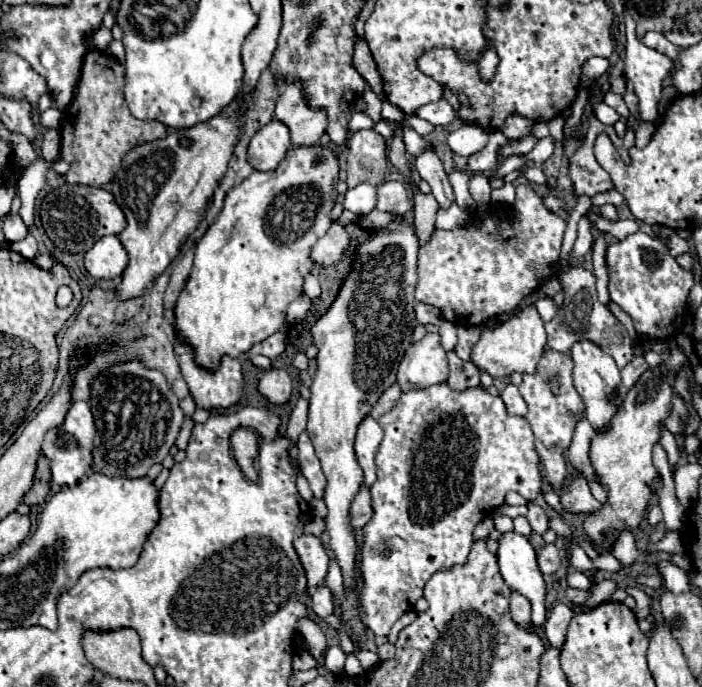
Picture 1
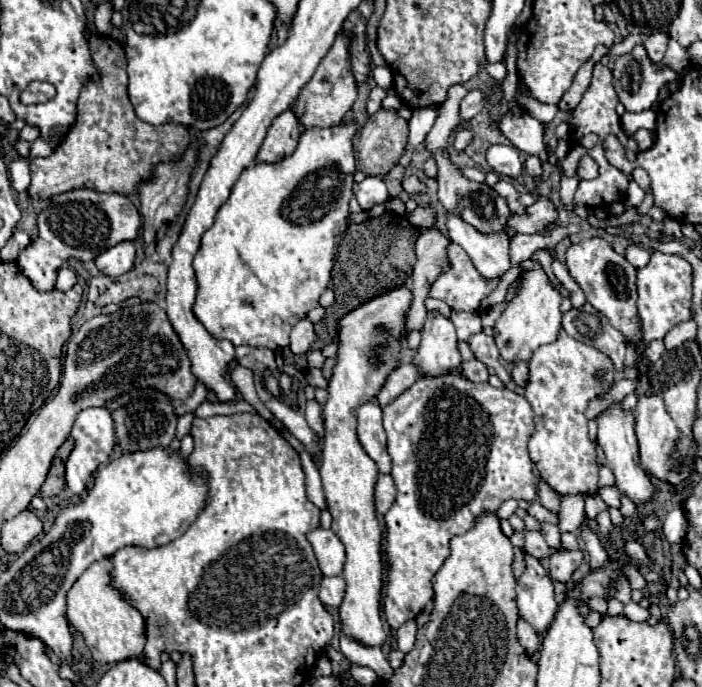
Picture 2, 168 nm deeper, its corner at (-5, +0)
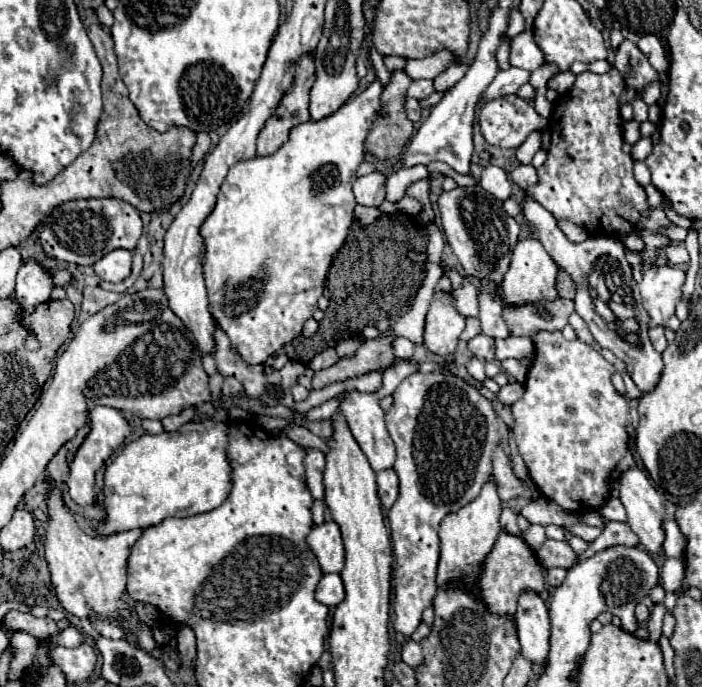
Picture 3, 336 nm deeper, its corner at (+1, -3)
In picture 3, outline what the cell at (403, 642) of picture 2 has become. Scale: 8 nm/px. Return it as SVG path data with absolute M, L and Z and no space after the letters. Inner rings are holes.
M414 641L404 643L404 647L402 647L402 661L406 665L410 665L410 667L420 667L420 663L424 661L424 655L422 655L420 645L414 643Z

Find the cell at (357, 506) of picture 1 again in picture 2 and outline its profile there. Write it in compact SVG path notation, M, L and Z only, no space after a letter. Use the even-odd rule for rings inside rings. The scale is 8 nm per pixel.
M378 476L378 482L376 482L376 490L374 490L374 506L376 506L376 514L382 516L388 512L388 508L392 506L396 498L396 488L394 488L394 482L390 476Z

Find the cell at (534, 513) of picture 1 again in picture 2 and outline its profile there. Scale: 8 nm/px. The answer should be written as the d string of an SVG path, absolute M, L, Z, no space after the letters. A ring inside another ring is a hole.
M542 524L542 536L546 538L546 542L550 544L550 548L554 548L554 550L558 550L560 548L560 530L558 530L558 526L556 524Z

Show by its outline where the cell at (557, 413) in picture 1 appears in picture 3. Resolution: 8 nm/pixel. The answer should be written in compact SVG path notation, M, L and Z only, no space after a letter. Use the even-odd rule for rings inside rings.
M540 331L540 335L534 335L532 339L536 345L536 357L524 383L526 393L512 405L514 433L520 455L528 467L530 479L546 499L576 515L598 511L610 497L610 473L628 451L626 427L630 425L630 411L626 399L612 385L614 365L586 343L578 339L566 341L560 331Z

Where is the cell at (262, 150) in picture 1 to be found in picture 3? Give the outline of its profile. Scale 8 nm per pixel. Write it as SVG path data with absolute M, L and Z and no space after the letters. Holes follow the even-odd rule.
M304 55L296 63L294 83L290 91L280 99L274 115L266 121L258 135L258 155L272 155L276 153L288 139L292 127L310 119L308 115L308 91L316 79L314 57Z

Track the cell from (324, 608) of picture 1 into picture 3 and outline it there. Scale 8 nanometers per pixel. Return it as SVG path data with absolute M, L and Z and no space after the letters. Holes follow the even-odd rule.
M328 573L316 587L316 599L328 607L336 607L344 599L344 585L338 573Z

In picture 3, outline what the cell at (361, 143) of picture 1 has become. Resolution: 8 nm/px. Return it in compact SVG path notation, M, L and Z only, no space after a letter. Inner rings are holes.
M392 71L390 81L382 91L384 115L374 121L366 139L366 151L378 159L396 159L414 133L414 125L406 115L404 99L412 79L406 71Z

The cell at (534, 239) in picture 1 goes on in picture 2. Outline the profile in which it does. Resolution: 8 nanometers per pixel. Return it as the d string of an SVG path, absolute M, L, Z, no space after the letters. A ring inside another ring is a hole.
M454 242L448 244L446 256L450 268L434 280L430 288L430 298L444 300L452 310L476 312L482 308L484 298L488 298L500 284L498 280L486 280L472 264L470 256Z

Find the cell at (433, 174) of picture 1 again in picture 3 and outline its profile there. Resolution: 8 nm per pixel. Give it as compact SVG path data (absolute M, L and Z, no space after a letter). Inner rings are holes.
M480 281L480 327L482 327L482 333L488 335L488 337L494 337L494 339L504 339L510 335L504 319L502 319L502 307L500 307L500 301L494 301L492 295L496 293L494 285L490 285L488 281Z

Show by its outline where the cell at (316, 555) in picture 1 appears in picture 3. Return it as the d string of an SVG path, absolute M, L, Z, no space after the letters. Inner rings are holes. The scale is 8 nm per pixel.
M334 521L316 525L306 543L314 551L314 555L320 561L320 567L324 573L340 573L344 567L344 545L340 537L340 529Z

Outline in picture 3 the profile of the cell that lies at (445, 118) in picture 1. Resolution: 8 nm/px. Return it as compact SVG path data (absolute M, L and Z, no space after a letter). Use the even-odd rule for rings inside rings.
M510 67L508 71L498 71L494 81L482 93L482 101L496 99L496 97L508 95L508 93L518 93L518 89L522 85L526 85L528 81L530 81L530 71L526 71L526 69Z

